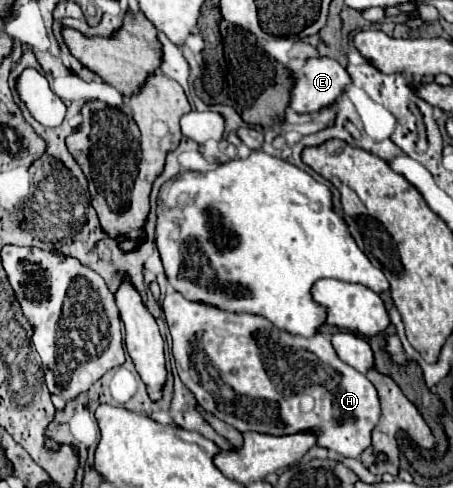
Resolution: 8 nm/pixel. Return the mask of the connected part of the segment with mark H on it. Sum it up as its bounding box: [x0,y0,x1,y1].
[162,291,380,457]

